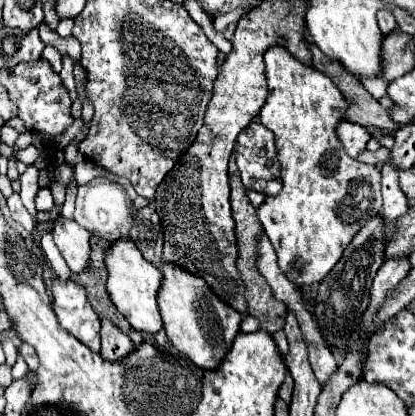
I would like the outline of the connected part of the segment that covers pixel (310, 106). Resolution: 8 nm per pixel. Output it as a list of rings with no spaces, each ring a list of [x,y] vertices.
[[[271,47],[267,49],[264,54],[265,62],[265,75],[267,83],[269,83],[269,97],[263,105],[263,109],[259,111],[259,121],[261,125],[265,125],[267,129],[271,129],[275,133],[275,143],[277,143],[277,149],[279,149],[279,161],[281,161],[281,175],[283,175],[283,191],[277,195],[277,197],[265,197],[265,203],[261,205],[259,209],[259,219],[263,223],[263,229],[265,229],[265,235],[271,239],[273,247],[275,247],[275,253],[277,253],[277,259],[279,259],[279,269],[285,273],[285,277],[295,283],[295,285],[313,285],[317,281],[321,281],[339,261],[339,257],[343,257],[343,251],[347,249],[347,245],[353,241],[355,233],[359,233],[359,227],[363,227],[375,213],[381,211],[381,173],[377,167],[373,165],[365,165],[365,163],[359,163],[357,159],[351,159],[345,149],[343,149],[343,143],[339,141],[339,137],[335,137],[335,125],[339,125],[339,121],[343,121],[343,113],[347,113],[347,101],[343,99],[343,95],[339,93],[339,89],[333,85],[333,81],[319,73],[317,69],[313,67],[307,67],[303,65],[301,61],[297,61],[291,53],[287,53],[287,49],[281,49],[281,47]]]

